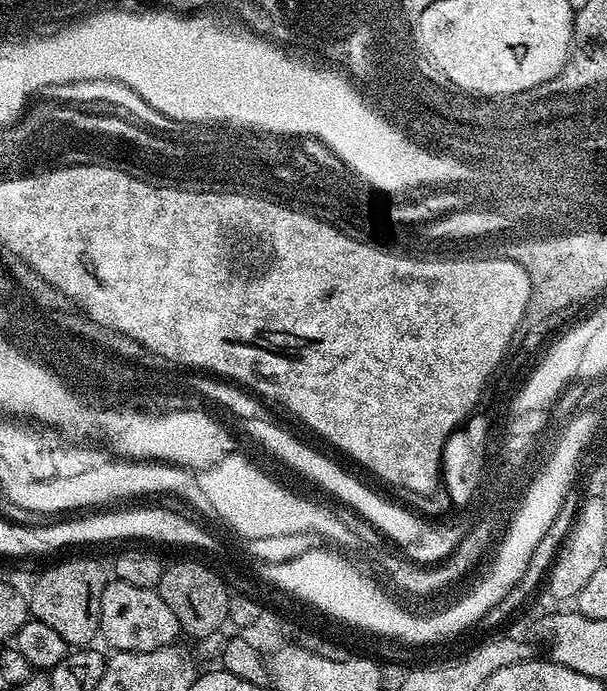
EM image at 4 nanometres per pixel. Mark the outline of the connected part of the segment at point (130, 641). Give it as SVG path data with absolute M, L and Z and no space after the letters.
M109 579L102 590L100 615L100 636L109 644L109 649L117 652L149 652L177 643L180 635L178 618L174 618L174 610L162 602L157 589L130 586L130 582Z

